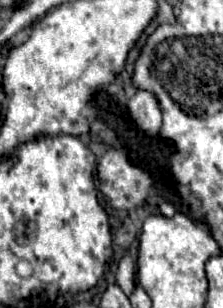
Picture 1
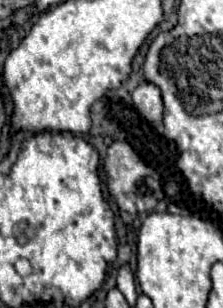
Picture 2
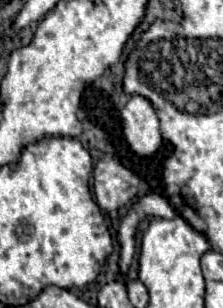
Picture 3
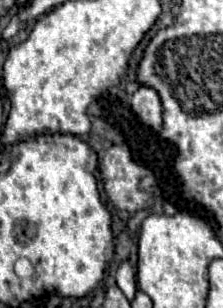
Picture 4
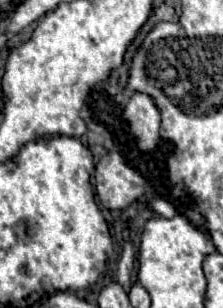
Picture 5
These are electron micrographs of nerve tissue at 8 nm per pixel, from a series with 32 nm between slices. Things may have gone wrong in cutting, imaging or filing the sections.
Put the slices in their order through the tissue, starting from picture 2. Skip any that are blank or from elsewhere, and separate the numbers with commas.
2, 4, 1, 5, 3

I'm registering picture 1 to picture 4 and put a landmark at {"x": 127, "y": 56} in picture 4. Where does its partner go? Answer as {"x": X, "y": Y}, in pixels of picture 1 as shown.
{"x": 127, "y": 56}

